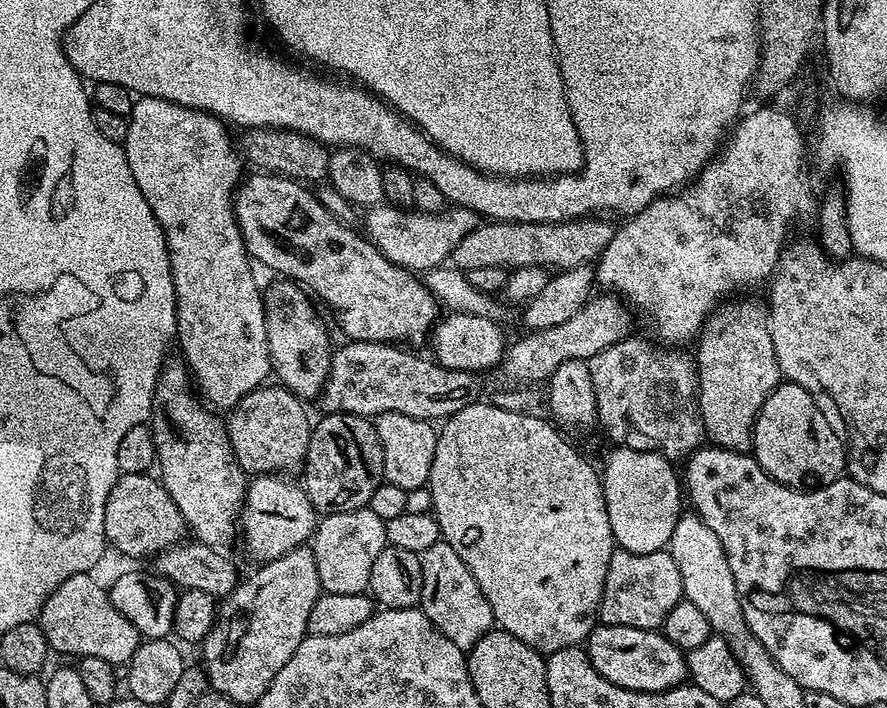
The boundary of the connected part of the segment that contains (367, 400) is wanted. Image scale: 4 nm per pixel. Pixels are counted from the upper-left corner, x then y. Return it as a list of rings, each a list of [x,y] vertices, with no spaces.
[[[357,340],[345,345],[335,349],[328,380],[318,397],[325,413],[349,412],[375,418],[384,412],[397,412],[437,422],[461,412],[479,397],[477,377],[471,372],[444,368],[435,359],[423,360],[412,352],[392,348],[396,346],[388,342],[369,344],[367,340]]]

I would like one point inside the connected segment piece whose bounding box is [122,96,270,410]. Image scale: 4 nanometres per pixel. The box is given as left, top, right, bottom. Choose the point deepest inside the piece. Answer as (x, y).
(184, 162)

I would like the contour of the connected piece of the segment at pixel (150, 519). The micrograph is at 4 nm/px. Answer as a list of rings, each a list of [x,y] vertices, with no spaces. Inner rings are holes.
[[[117,475],[116,484],[106,498],[104,510],[104,538],[124,556],[155,558],[159,552],[173,548],[186,536],[186,525],[178,506],[170,498],[163,483],[155,475]]]

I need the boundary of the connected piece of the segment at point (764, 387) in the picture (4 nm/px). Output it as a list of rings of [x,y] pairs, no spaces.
[[[727,304],[713,311],[698,336],[700,349],[694,360],[700,380],[700,417],[715,447],[744,450],[751,445],[752,427],[766,398],[782,383],[782,373],[774,354],[769,313],[756,304]]]

